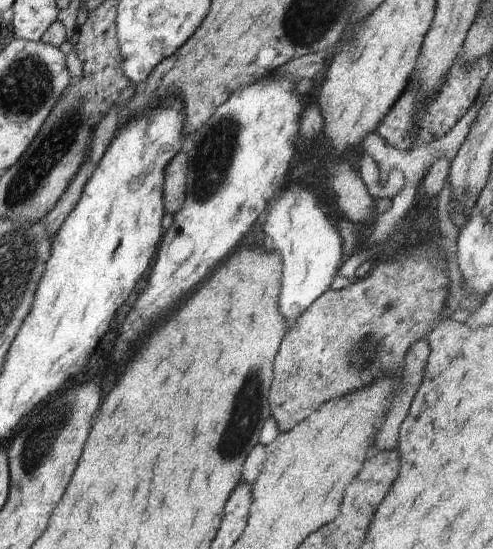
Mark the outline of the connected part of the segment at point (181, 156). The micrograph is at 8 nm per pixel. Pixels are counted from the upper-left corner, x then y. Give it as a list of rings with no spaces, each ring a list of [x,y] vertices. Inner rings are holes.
[[[187,149],[178,152],[166,168],[164,168],[164,208],[174,215],[185,202],[188,172]]]

